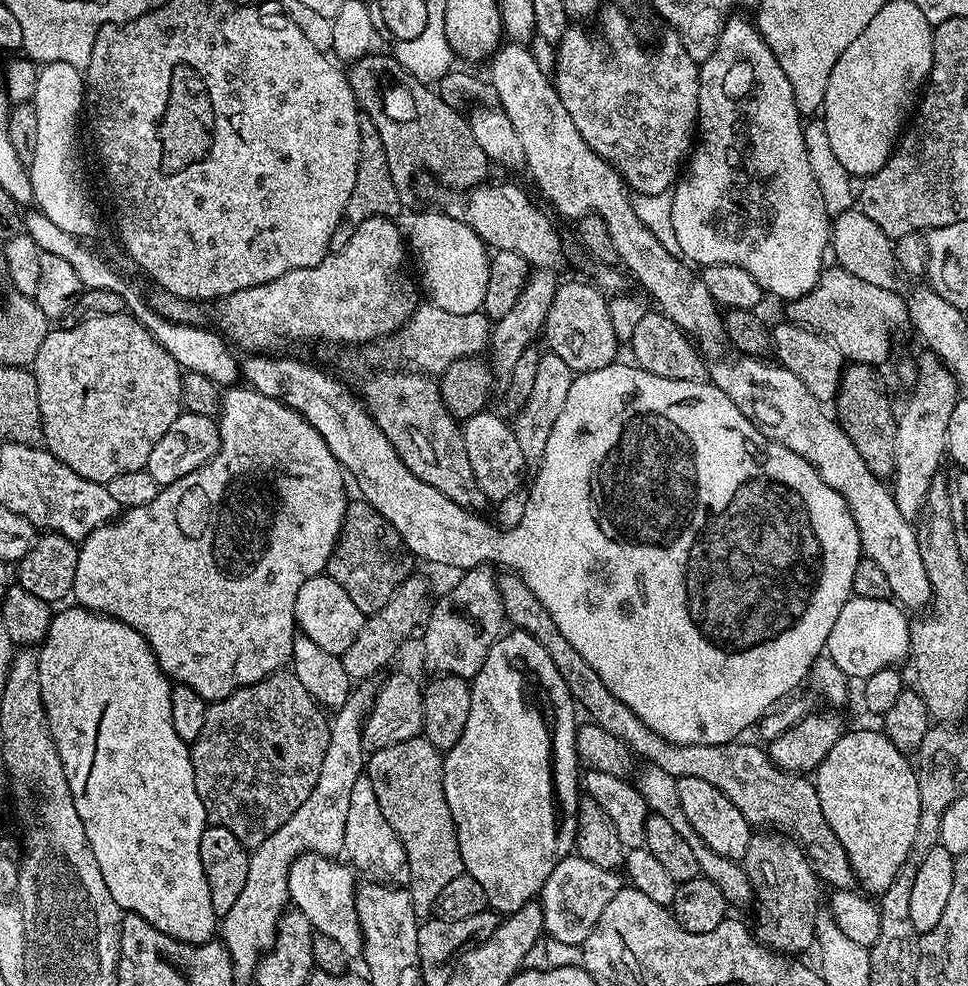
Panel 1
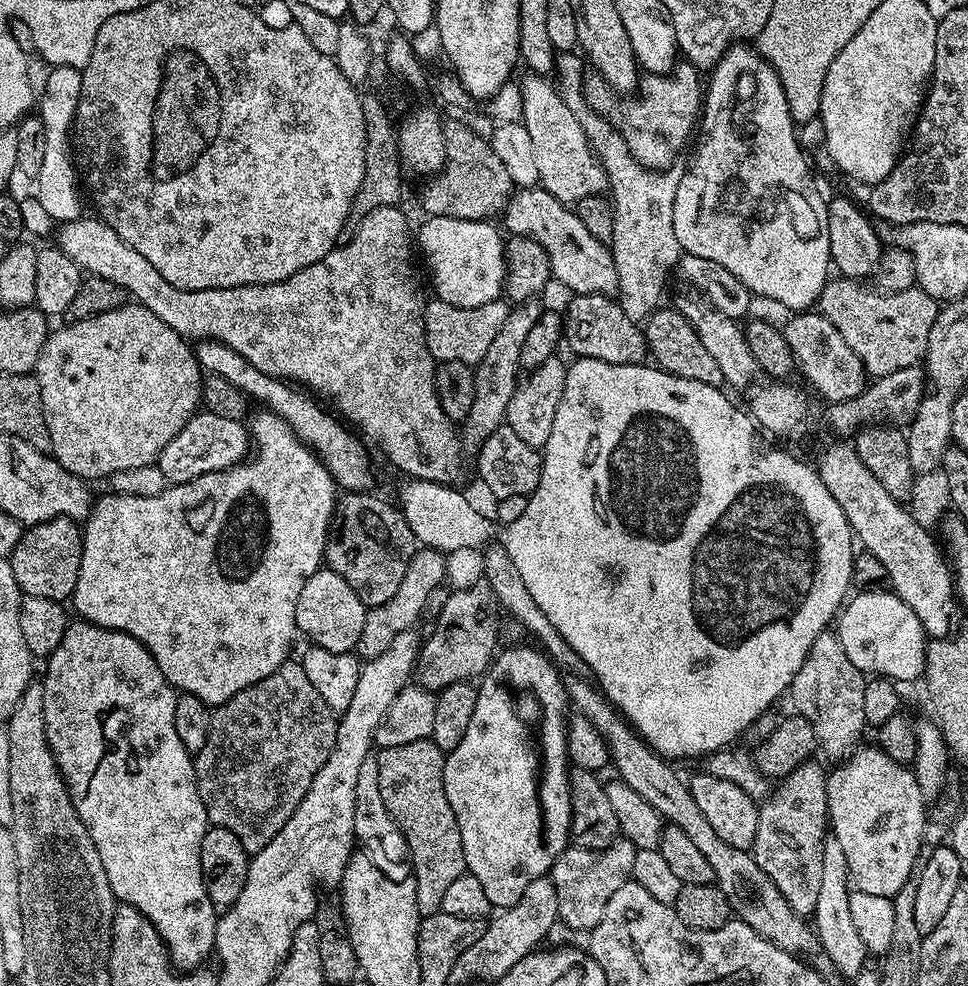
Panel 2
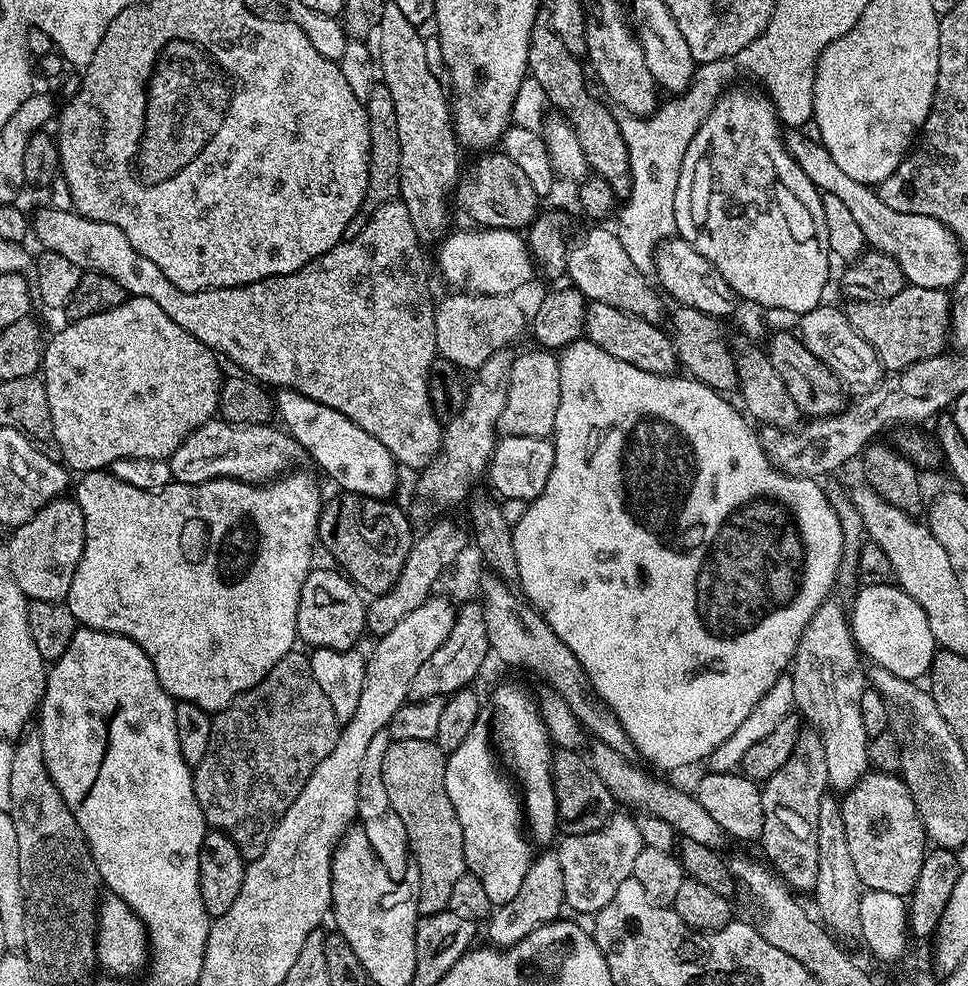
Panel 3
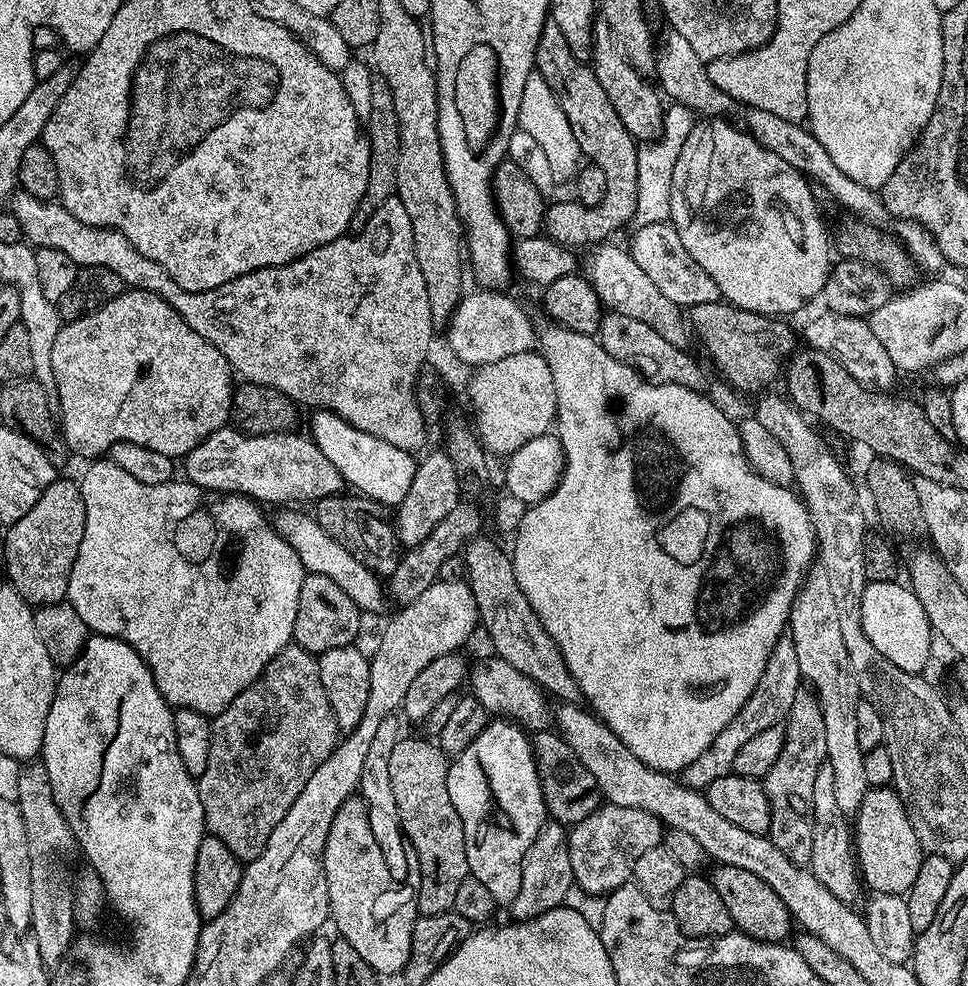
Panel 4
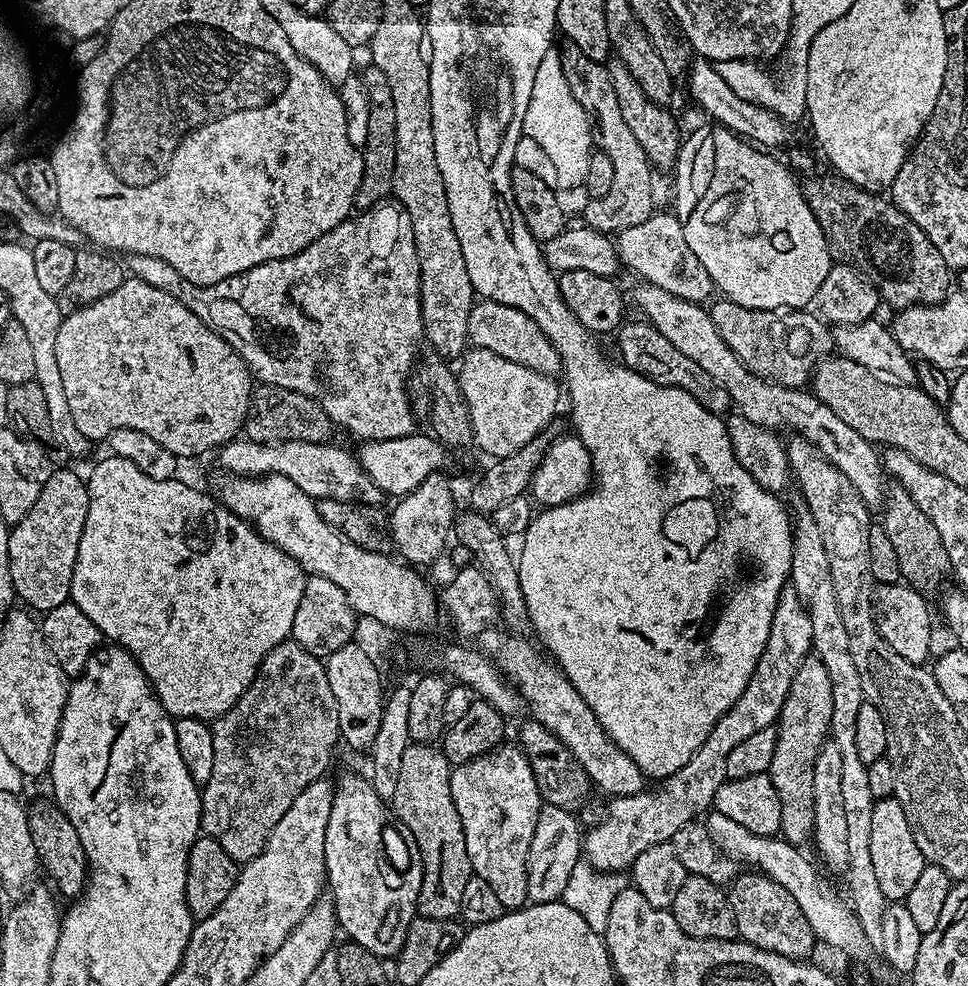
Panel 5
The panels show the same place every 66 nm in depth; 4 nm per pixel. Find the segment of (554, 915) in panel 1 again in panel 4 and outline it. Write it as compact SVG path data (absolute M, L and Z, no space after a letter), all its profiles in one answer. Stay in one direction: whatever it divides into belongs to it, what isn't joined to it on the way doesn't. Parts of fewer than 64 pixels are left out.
M601 803L600 808L590 814L590 818L571 825L568 832L570 866L575 887L598 897L621 888L632 880L634 862L638 862L646 850L661 847L665 831L665 825L659 818L645 809Z

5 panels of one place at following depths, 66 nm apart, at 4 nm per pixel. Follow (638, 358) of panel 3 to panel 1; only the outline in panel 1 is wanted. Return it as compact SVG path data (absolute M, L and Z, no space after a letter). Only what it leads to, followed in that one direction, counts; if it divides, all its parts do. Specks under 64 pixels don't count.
M568 280L565 284L563 281L557 287L554 302L550 302L550 310L546 314L543 335L552 340L559 336L568 336L568 344L552 344L550 351L558 354L558 358L562 358L566 366L570 366L573 374L602 370L617 359L616 351L622 348L610 322L605 293L595 283L583 284L580 280Z

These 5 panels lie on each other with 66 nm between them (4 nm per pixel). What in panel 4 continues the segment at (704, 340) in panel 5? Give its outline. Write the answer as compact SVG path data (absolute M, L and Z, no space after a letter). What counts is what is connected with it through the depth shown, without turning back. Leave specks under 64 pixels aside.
M604 242L593 247L596 249L593 250L592 261L589 262L588 269L586 269L588 281L600 295L603 307L618 314L626 314L626 318L631 320L646 322L646 326L662 334L666 342L687 349L690 324L680 305L670 302L670 298L665 298L660 293L658 286L654 286L654 282L650 282L650 277L642 271L642 266L634 262L631 251L627 247L619 248L618 245L612 243L616 242Z

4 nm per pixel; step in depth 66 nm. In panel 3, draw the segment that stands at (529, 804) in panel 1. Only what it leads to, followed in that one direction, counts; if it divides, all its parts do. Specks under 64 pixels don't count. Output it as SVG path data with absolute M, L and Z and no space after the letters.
M472 728L470 734L466 734L466 738L462 738L462 746L458 746L458 750L447 753L447 757L446 774L444 775L446 794L450 794L450 802L454 802L454 814L458 814L458 822L462 826L464 857L468 863L468 872L474 878L478 878L478 882L482 882L482 887L486 889L486 895L490 897L493 906L510 902L510 898L514 898L514 894L518 894L522 881L526 879L526 870L530 870L534 859L534 848L533 845L520 840L520 812L516 812L516 800L512 800L512 792L508 792L508 784L504 784L504 780L500 780L500 772L496 772L496 768L492 768L492 756L488 756L488 740L484 740L484 728Z

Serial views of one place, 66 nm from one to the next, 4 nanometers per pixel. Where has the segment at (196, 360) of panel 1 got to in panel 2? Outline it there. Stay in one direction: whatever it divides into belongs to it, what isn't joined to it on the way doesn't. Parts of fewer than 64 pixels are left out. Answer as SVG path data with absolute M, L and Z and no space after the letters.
M201 340L195 345L194 351L196 360L205 373L224 378L226 382L230 382L230 386L234 386L255 403L257 400L260 406L263 406L267 411L275 412L277 416L281 416L290 426L292 433L320 457L333 480L341 489L362 492L373 487L371 485L372 464L368 461L363 446L347 432L349 429L331 411L328 411L329 413L323 412L308 400L310 398L307 395L304 397L298 393L301 391L277 380L275 376L262 374L262 370L250 366L250 362L246 362L246 358L242 358L242 354L238 354L238 350L230 350L230 346L226 346L222 342Z

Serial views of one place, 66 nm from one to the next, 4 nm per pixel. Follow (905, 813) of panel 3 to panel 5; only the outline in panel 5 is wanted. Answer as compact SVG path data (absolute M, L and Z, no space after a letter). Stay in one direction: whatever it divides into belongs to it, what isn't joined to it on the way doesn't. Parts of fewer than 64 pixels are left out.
M877 799L873 803L873 813L870 814L870 863L874 866L874 878L878 878L878 890L882 890L885 901L888 902L904 901L918 879L918 874L922 874L925 860L922 852L918 850L917 843L914 842L910 825L906 822L905 811L896 799Z

